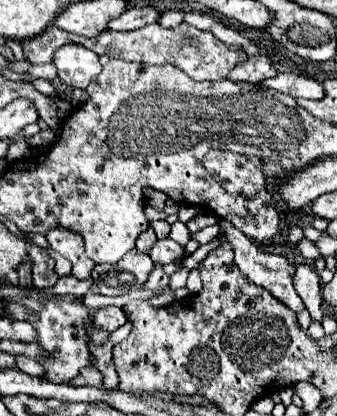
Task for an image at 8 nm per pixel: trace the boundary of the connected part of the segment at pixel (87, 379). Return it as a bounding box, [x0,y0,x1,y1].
[70,367,105,389]

